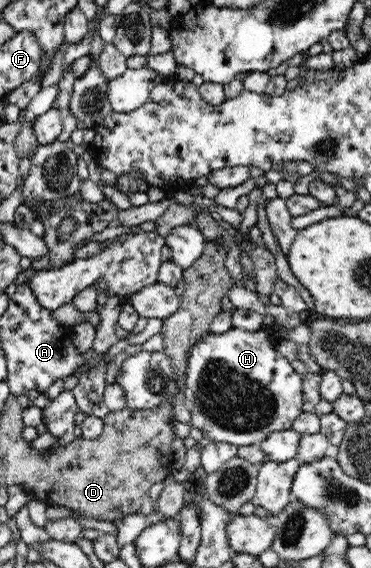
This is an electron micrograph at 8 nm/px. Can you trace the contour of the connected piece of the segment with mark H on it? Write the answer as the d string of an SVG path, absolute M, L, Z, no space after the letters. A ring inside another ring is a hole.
M233 326L223 334L207 332L195 340L185 358L184 400L191 413L190 424L212 441L237 447L260 444L271 432L292 428L304 411L303 375L295 372L289 360L277 352L279 340L281 338L271 326L263 326L255 332Z

